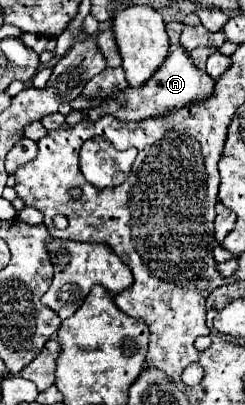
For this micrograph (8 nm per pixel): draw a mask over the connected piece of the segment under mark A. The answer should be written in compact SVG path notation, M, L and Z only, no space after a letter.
M167 23L167 35L171 41L169 55L167 55L165 63L157 69L157 73L143 87L139 87L139 89L127 87L125 91L115 91L113 95L109 95L107 103L87 111L87 117L95 121L101 115L109 113L109 115L115 115L117 119L123 119L123 121L141 121L141 119L149 119L155 115L177 111L177 109L183 109L185 105L193 105L193 103L207 99L213 93L215 81L205 71L199 71L193 65L193 61L189 59L189 53L179 43L181 31L183 31L183 23Z

